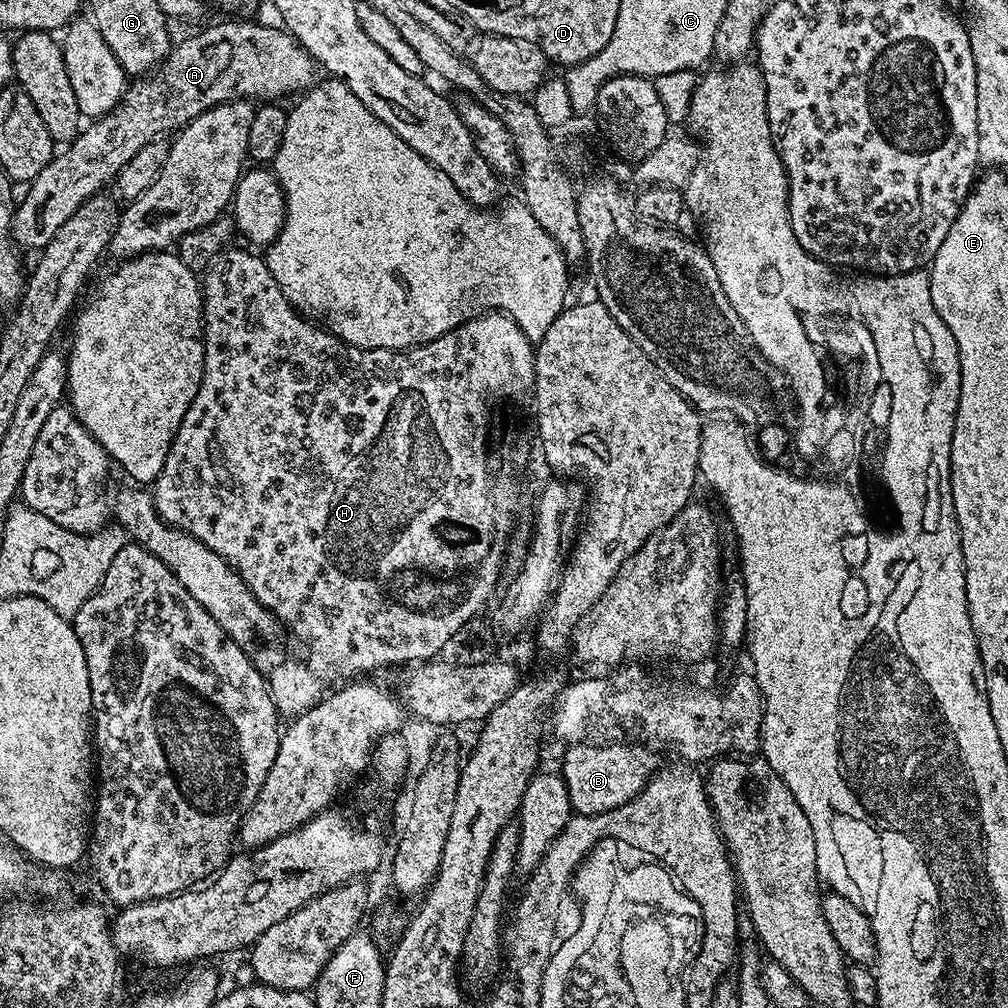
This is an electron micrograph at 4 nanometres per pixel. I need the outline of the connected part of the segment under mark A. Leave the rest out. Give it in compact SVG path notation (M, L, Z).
M240 18L224 19L228 20L212 24L209 28L186 37L181 44L179 41L155 71L143 78L133 79L127 85L124 96L114 111L93 119L89 128L87 125L75 140L53 155L42 174L35 176L27 185L28 193L21 200L19 197L15 205L10 235L17 249L44 249L50 238L54 238L54 234L62 230L66 218L73 216L93 196L103 193L107 189L104 187L107 184L109 187L115 181L126 162L130 162L130 158L134 158L134 154L138 154L142 146L179 132L194 118L198 118L198 114L228 100L251 98L253 101L256 99L256 102L280 102L283 101L283 96L295 97L313 87L314 61L307 50L283 27L271 28L268 24L255 24L252 20L236 20Z

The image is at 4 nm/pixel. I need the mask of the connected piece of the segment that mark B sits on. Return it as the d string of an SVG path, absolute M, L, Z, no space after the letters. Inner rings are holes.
M588 742L571 745L564 756L562 775L570 794L573 813L597 816L612 812L618 806L632 801L657 771L657 753L651 747L631 748L628 744L608 744L605 748L591 748L590 745Z

